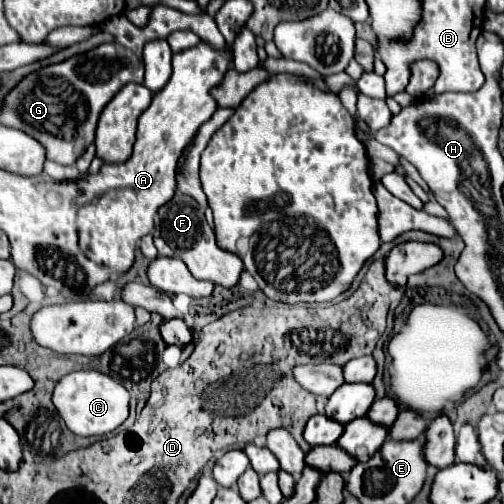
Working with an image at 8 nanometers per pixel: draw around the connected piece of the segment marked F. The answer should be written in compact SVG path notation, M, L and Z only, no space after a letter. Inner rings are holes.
M176 193L166 205L160 207L160 223L162 223L162 239L174 249L174 257L182 259L190 273L198 279L212 281L214 285L222 287L236 287L240 281L240 273L244 271L244 265L240 257L222 251L216 245L216 237L212 227L204 219L204 211L198 209L198 203L182 193Z

